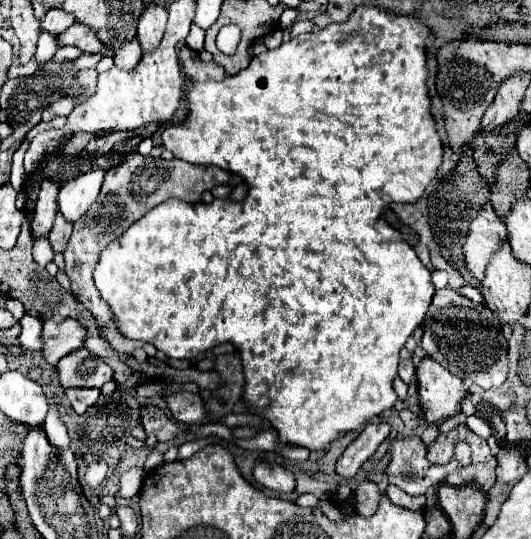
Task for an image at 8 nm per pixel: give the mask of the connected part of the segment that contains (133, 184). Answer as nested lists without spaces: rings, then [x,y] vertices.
[[[137,153],[127,155],[117,167],[113,167],[105,173],[103,185],[101,185],[101,195],[95,201],[95,205],[91,207],[91,211],[79,223],[75,223],[73,235],[69,239],[69,245],[67,245],[67,251],[63,253],[63,257],[65,257],[65,273],[71,279],[71,289],[73,289],[75,299],[89,309],[89,313],[97,321],[97,329],[99,329],[101,337],[115,351],[129,355],[135,349],[143,349],[147,353],[147,357],[155,357],[155,347],[151,347],[149,343],[123,339],[123,335],[119,335],[119,331],[115,331],[115,323],[111,323],[111,315],[107,315],[107,305],[101,303],[99,293],[95,291],[95,283],[93,283],[93,269],[99,259],[99,251],[103,251],[103,247],[107,247],[107,243],[117,239],[131,223],[141,219],[147,211],[151,211],[165,199],[181,199],[185,203],[199,203],[203,191],[213,189],[213,185],[225,185],[229,181],[229,177],[231,177],[231,173],[223,171],[219,167],[191,165],[181,159],[171,159],[171,161],[153,159],[153,157],[143,157]]]

